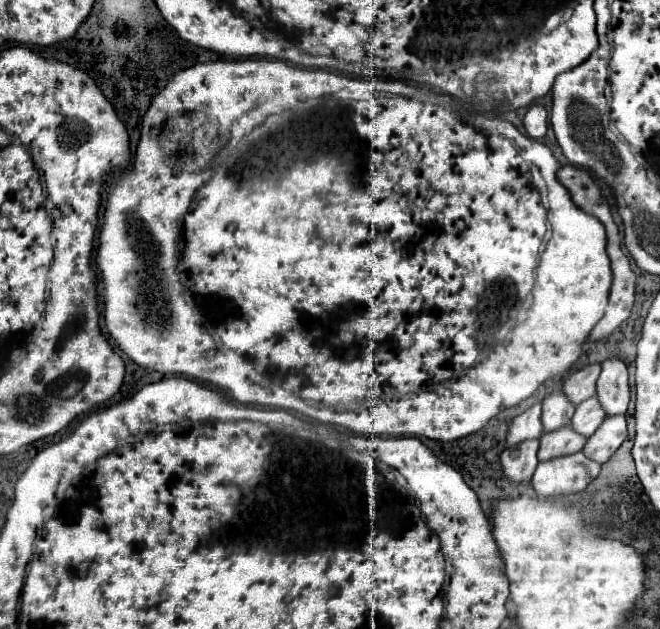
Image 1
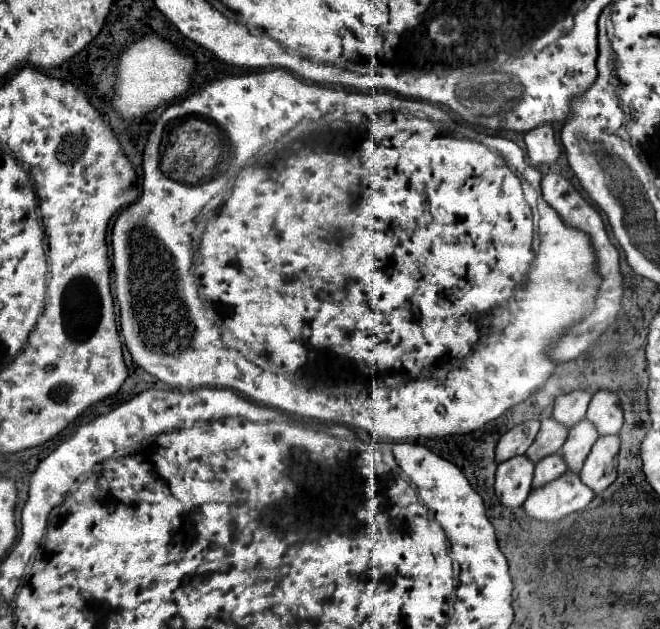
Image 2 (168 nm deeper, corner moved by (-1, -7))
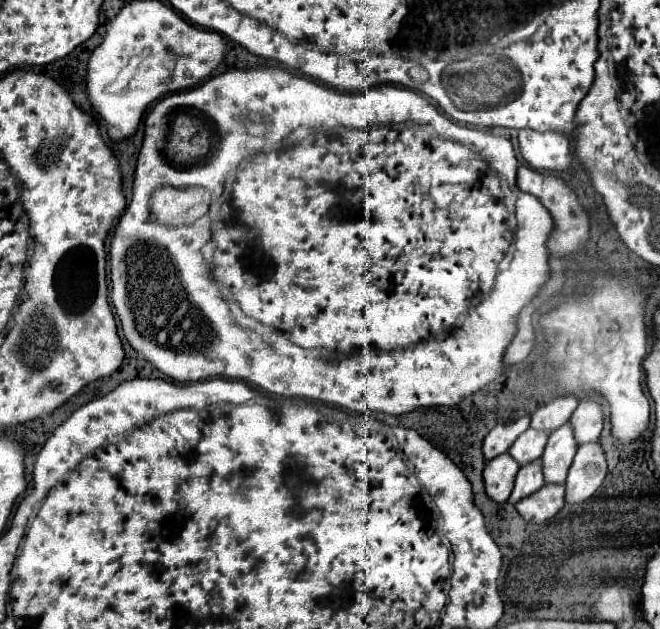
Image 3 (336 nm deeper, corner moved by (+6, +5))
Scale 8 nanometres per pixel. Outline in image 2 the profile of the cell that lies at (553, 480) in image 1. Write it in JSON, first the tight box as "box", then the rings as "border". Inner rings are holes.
{"box":[523,472,595,522],"border":[[[569,472],[543,488],[535,488],[523,504],[523,510],[539,522],[557,522],[583,510],[593,496],[595,494],[579,480],[579,474]]]}

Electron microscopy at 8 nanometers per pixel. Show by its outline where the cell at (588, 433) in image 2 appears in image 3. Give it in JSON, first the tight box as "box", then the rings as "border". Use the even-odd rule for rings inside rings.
{"box":[542,424,578,484],"border":[[[564,424],[550,434],[546,450],[542,454],[546,484],[560,484],[566,480],[566,474],[574,460],[576,450],[578,450],[578,444],[570,424]]]}

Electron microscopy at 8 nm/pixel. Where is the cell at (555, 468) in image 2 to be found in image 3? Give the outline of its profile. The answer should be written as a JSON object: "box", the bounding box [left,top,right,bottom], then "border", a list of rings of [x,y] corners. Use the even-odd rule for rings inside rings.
{"box":[508,460,544,504],"border":[[[534,460],[532,464],[524,464],[518,470],[516,484],[514,484],[514,490],[512,490],[512,496],[510,496],[508,502],[516,504],[524,496],[534,494],[540,486],[544,486],[544,474],[542,474],[542,468],[540,468],[540,460]]]}

